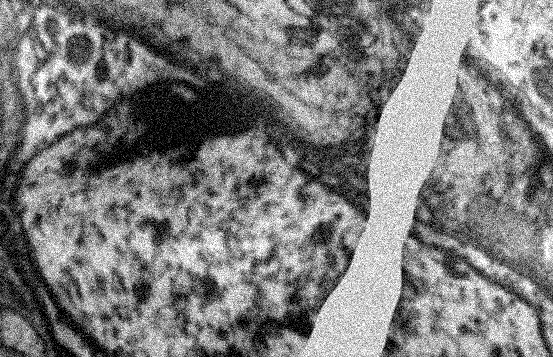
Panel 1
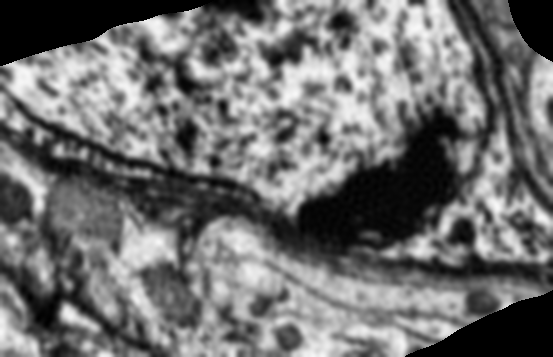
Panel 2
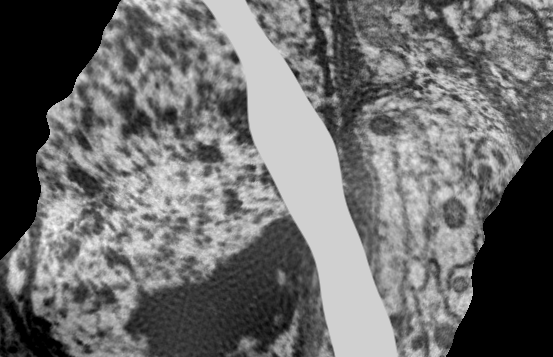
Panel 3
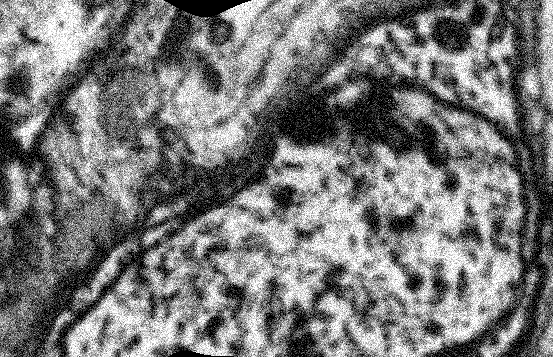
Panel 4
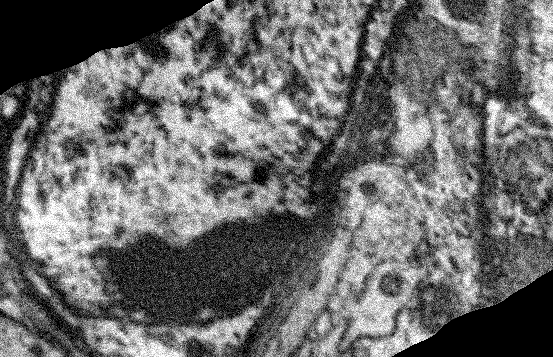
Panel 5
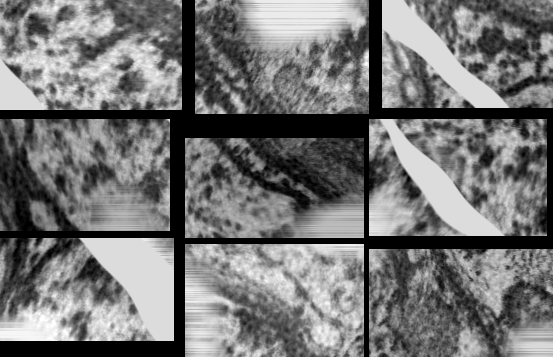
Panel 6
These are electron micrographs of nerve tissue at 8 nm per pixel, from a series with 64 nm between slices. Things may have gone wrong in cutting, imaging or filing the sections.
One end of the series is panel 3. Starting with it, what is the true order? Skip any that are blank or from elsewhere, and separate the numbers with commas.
3, 5, 2, 1, 4, 6

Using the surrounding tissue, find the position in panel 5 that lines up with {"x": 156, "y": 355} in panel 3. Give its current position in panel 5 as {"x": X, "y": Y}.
{"x": 103, "y": 289}

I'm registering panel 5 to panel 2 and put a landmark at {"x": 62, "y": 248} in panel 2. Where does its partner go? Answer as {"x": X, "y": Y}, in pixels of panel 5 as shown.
{"x": 460, "y": 65}

